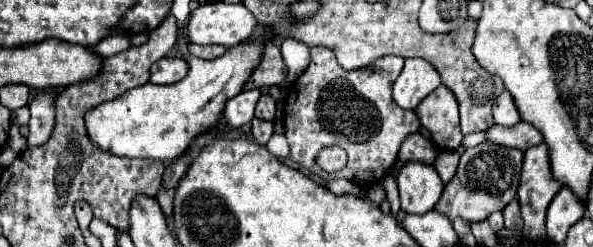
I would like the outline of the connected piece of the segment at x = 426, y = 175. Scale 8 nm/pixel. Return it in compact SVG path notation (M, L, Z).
M422 162L406 164L398 174L402 210L408 214L426 214L434 210L442 196L444 184L438 172Z

